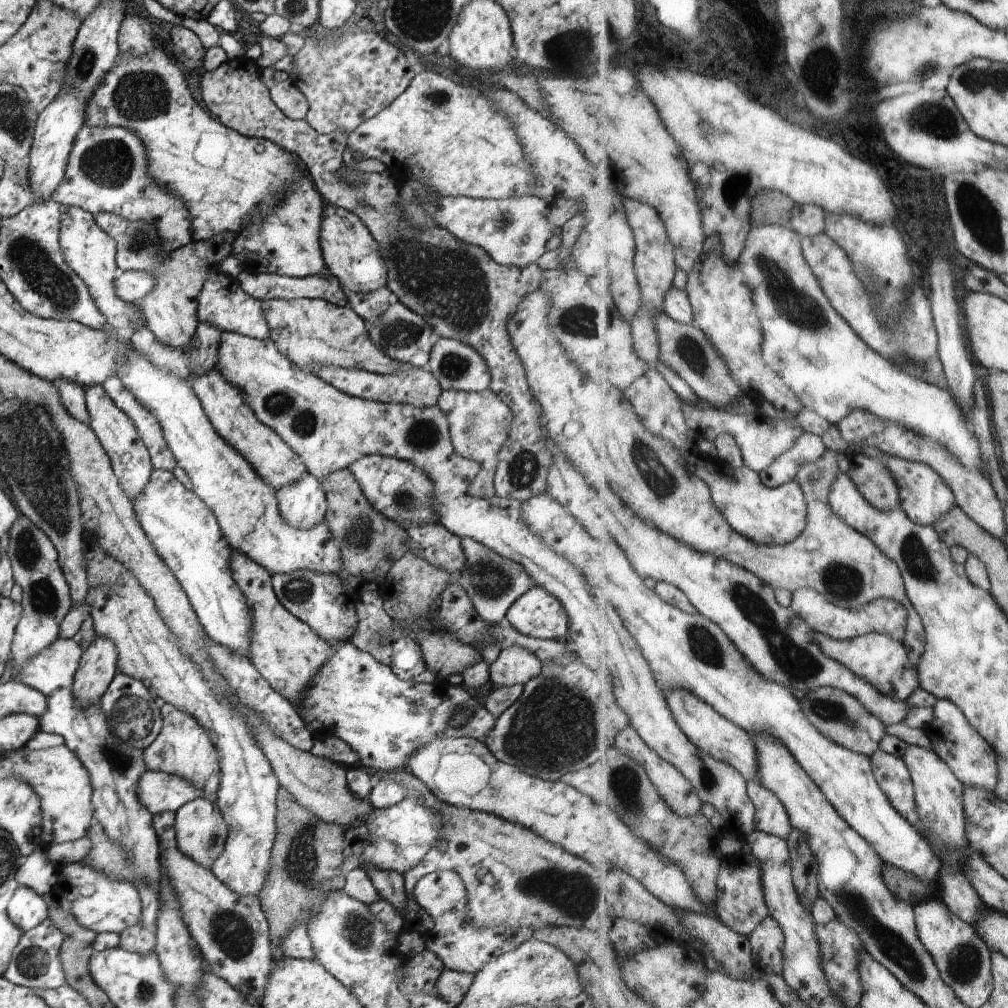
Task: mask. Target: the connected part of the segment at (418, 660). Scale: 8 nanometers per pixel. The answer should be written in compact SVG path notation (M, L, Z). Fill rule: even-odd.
M400 636L392 642L394 653L390 668L399 679L417 683L434 683L438 678L427 669L421 646L410 636Z

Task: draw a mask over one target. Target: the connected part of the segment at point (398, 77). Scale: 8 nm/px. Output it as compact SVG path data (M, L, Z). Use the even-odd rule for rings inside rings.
M344 27L341 29L341 37L332 44L326 44L323 41L316 41L315 36L311 38L306 38L305 44L293 58L295 70L290 74L290 80L304 93L304 96L308 99L309 109L307 115L305 116L306 122L318 133L321 135L330 134L336 131L343 133L351 133L353 130L356 130L357 126L360 126L365 120L372 118L375 114L378 114L381 110L384 110L389 104L392 104L402 94L410 81L415 77L414 69L412 64L408 62L408 58L404 55L404 52L398 50L398 48L382 39L377 33L373 32L356 32L356 28Z

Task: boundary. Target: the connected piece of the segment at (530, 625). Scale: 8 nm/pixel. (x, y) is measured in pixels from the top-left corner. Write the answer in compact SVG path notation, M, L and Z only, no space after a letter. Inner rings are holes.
M532 585L507 610L504 622L537 639L564 640L570 624L564 605L544 587Z

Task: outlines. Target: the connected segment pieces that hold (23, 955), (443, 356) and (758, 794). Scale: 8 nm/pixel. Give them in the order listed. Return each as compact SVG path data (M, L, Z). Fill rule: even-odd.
M50 918L41 922L36 928L22 933L2 977L12 984L29 989L57 989L66 984L65 972L59 957L64 937Z
M440 337L427 364L442 389L482 392L489 388L491 374L486 361L459 340Z
M751 780L751 797L758 806L758 830L788 839L795 832L795 824L784 801L758 780Z

